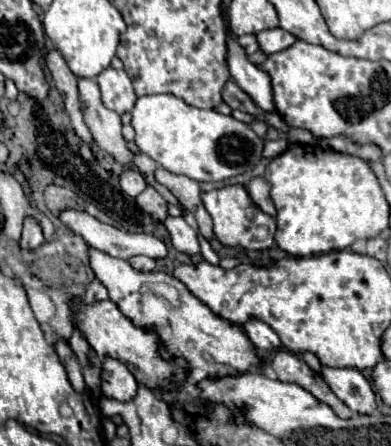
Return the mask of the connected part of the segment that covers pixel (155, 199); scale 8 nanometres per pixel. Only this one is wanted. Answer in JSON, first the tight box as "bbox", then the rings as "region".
{"bbox":[136,186,168,222],"region":[[[148,186],[140,196],[136,196],[136,204],[142,212],[146,212],[158,222],[164,222],[164,218],[168,216],[168,202],[152,186]]]}

